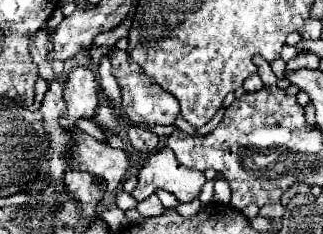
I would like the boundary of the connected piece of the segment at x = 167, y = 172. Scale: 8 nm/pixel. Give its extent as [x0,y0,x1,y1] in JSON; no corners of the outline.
[131,147,205,203]

